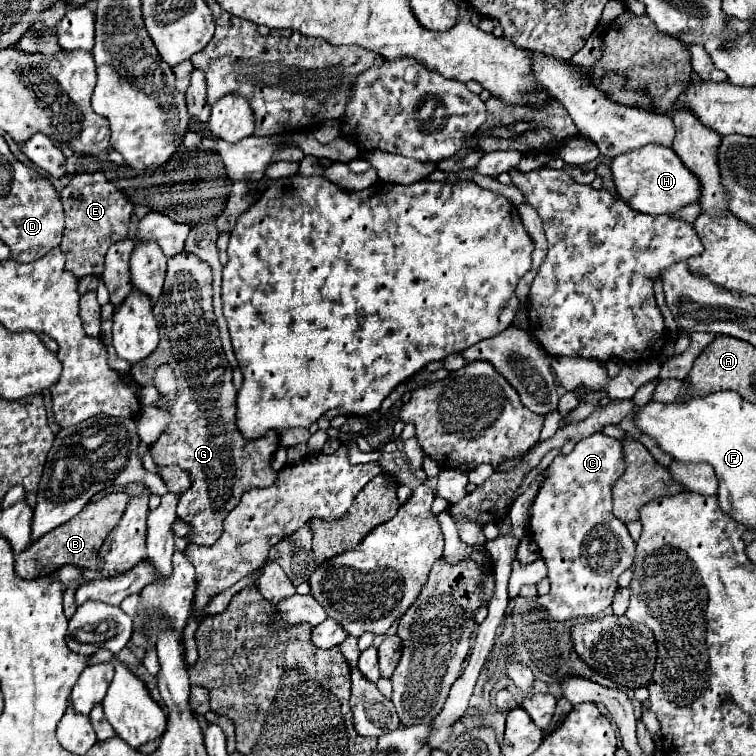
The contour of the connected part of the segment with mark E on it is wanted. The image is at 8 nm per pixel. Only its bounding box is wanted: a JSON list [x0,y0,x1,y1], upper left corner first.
[60,171,134,277]

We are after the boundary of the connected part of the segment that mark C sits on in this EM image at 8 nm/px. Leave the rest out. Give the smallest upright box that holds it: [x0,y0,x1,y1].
[528,433,636,621]

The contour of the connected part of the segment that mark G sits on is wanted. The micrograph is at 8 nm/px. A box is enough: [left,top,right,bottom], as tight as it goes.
[130,253,278,545]

